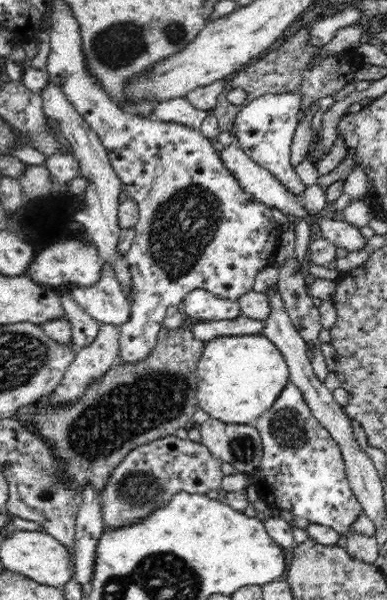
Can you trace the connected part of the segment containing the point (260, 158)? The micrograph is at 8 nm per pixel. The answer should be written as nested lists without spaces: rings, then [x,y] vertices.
[[[297,92],[262,95],[241,109],[236,115],[234,127],[236,144],[243,148],[253,161],[257,161],[259,165],[277,176],[296,196],[300,196],[309,187],[303,183],[289,162],[293,134],[299,122],[299,103],[301,94]]]

